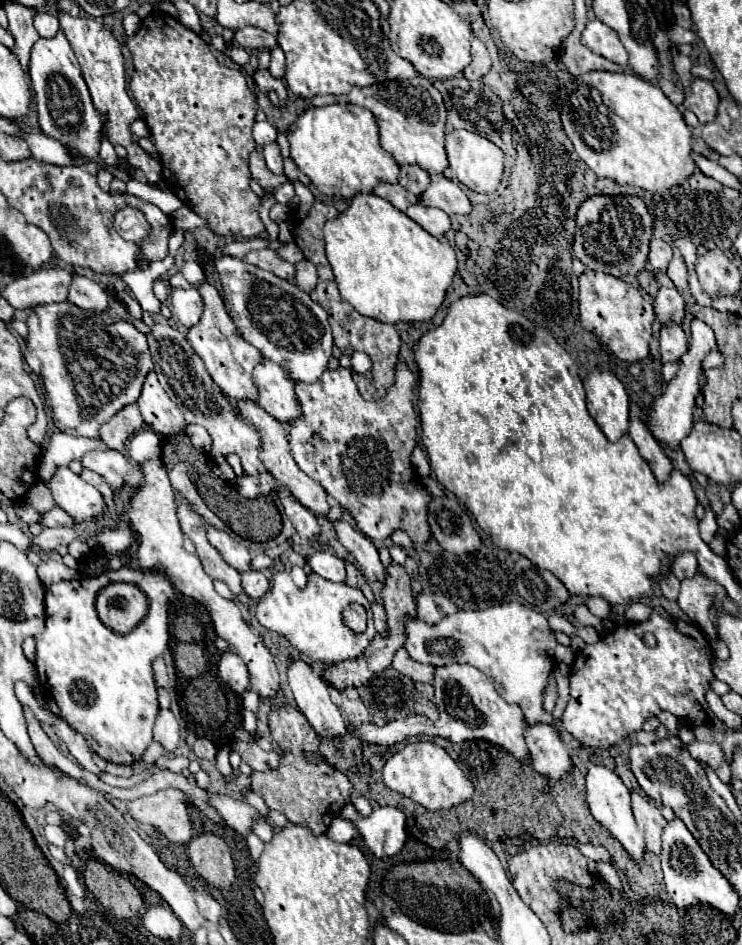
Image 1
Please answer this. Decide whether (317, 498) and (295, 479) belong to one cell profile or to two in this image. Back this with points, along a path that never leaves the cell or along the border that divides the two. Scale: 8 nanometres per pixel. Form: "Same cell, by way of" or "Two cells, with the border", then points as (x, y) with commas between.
Same cell, by way of (310, 490)

